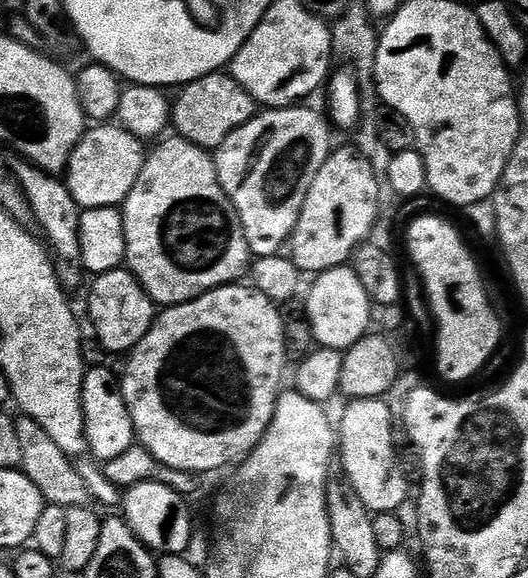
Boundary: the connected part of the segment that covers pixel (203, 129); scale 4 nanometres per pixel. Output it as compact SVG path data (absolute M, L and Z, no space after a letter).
M227 72L206 74L195 82L188 82L178 91L179 99L174 99L171 108L170 125L174 133L186 142L192 142L201 149L214 152L241 124L249 124L257 113L257 104L241 84Z

